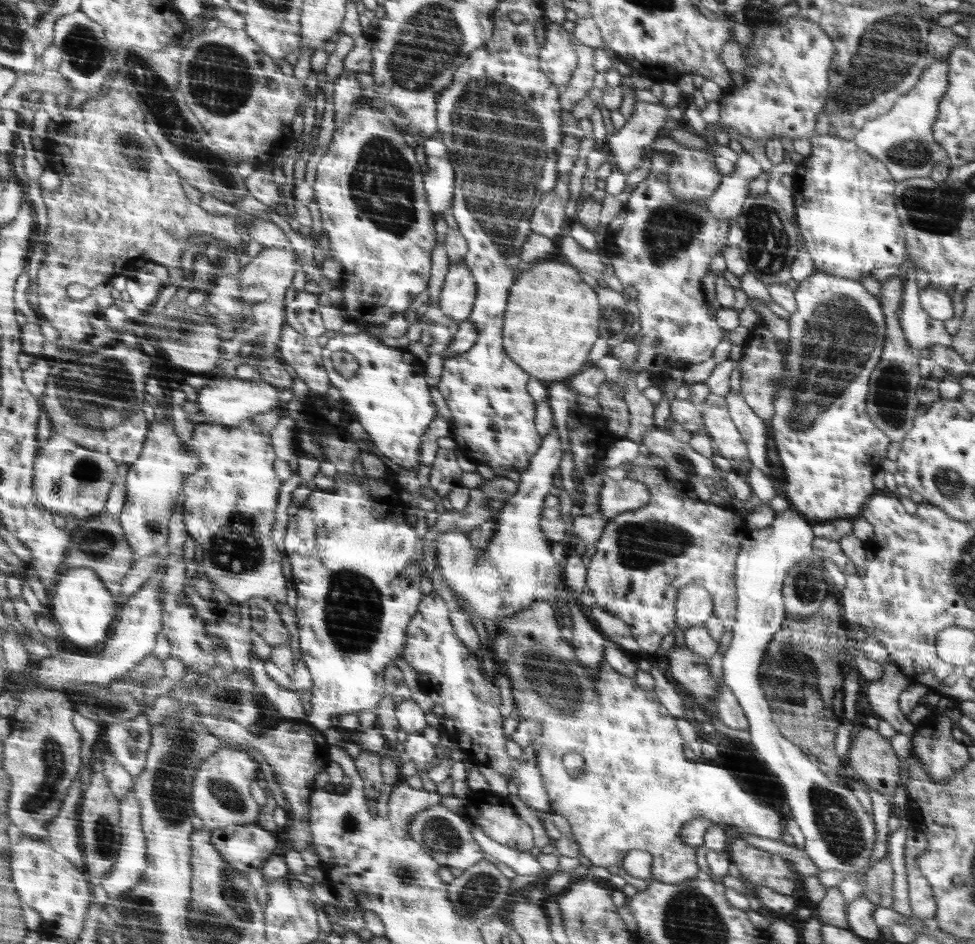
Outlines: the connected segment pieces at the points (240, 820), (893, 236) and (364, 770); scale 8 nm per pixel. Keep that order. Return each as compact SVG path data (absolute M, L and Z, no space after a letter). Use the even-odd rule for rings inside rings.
M225 748L218 755L207 758L196 775L194 792L195 811L206 828L215 831L231 825L254 825L260 808L252 800L250 784L256 780L256 772L258 764L252 762L252 756L246 751Z
M833 133L824 134L824 136L818 135L817 137L812 137L810 140L812 154L798 164L791 176L794 179L793 193L796 222L799 225L802 236L804 237L804 242L806 243L807 252L812 258L816 270L831 273L834 276L862 281L862 278L870 276L870 270L874 270L874 268L884 268L884 266L902 264L902 262L906 260L906 238L895 209L894 192L896 190L896 180L892 178L890 170L886 168L886 165L880 161L879 158L872 157L860 149L855 141L843 140L842 138L836 137Z
M362 750L355 758L355 767L364 785L365 800L378 800L383 788L380 761L382 754Z

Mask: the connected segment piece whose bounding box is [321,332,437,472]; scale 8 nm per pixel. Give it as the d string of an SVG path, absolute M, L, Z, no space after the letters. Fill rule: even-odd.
M341 332L336 337L324 338L321 355L329 382L340 390L342 400L352 406L376 448L392 462L418 472L422 434L437 414L424 376L425 363L406 348L387 346L378 336L366 332ZM350 360L359 367L352 378L344 378L334 368L346 368L344 364Z

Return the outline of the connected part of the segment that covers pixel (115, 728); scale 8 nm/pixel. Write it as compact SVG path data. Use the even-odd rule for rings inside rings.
M142 713L134 720L108 726L105 746L135 776L147 767L153 746L151 720Z

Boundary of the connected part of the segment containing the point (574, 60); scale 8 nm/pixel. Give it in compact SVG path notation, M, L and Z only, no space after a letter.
M548 23L545 43L540 52L540 65L559 87L566 88L579 68L578 44L562 24Z

